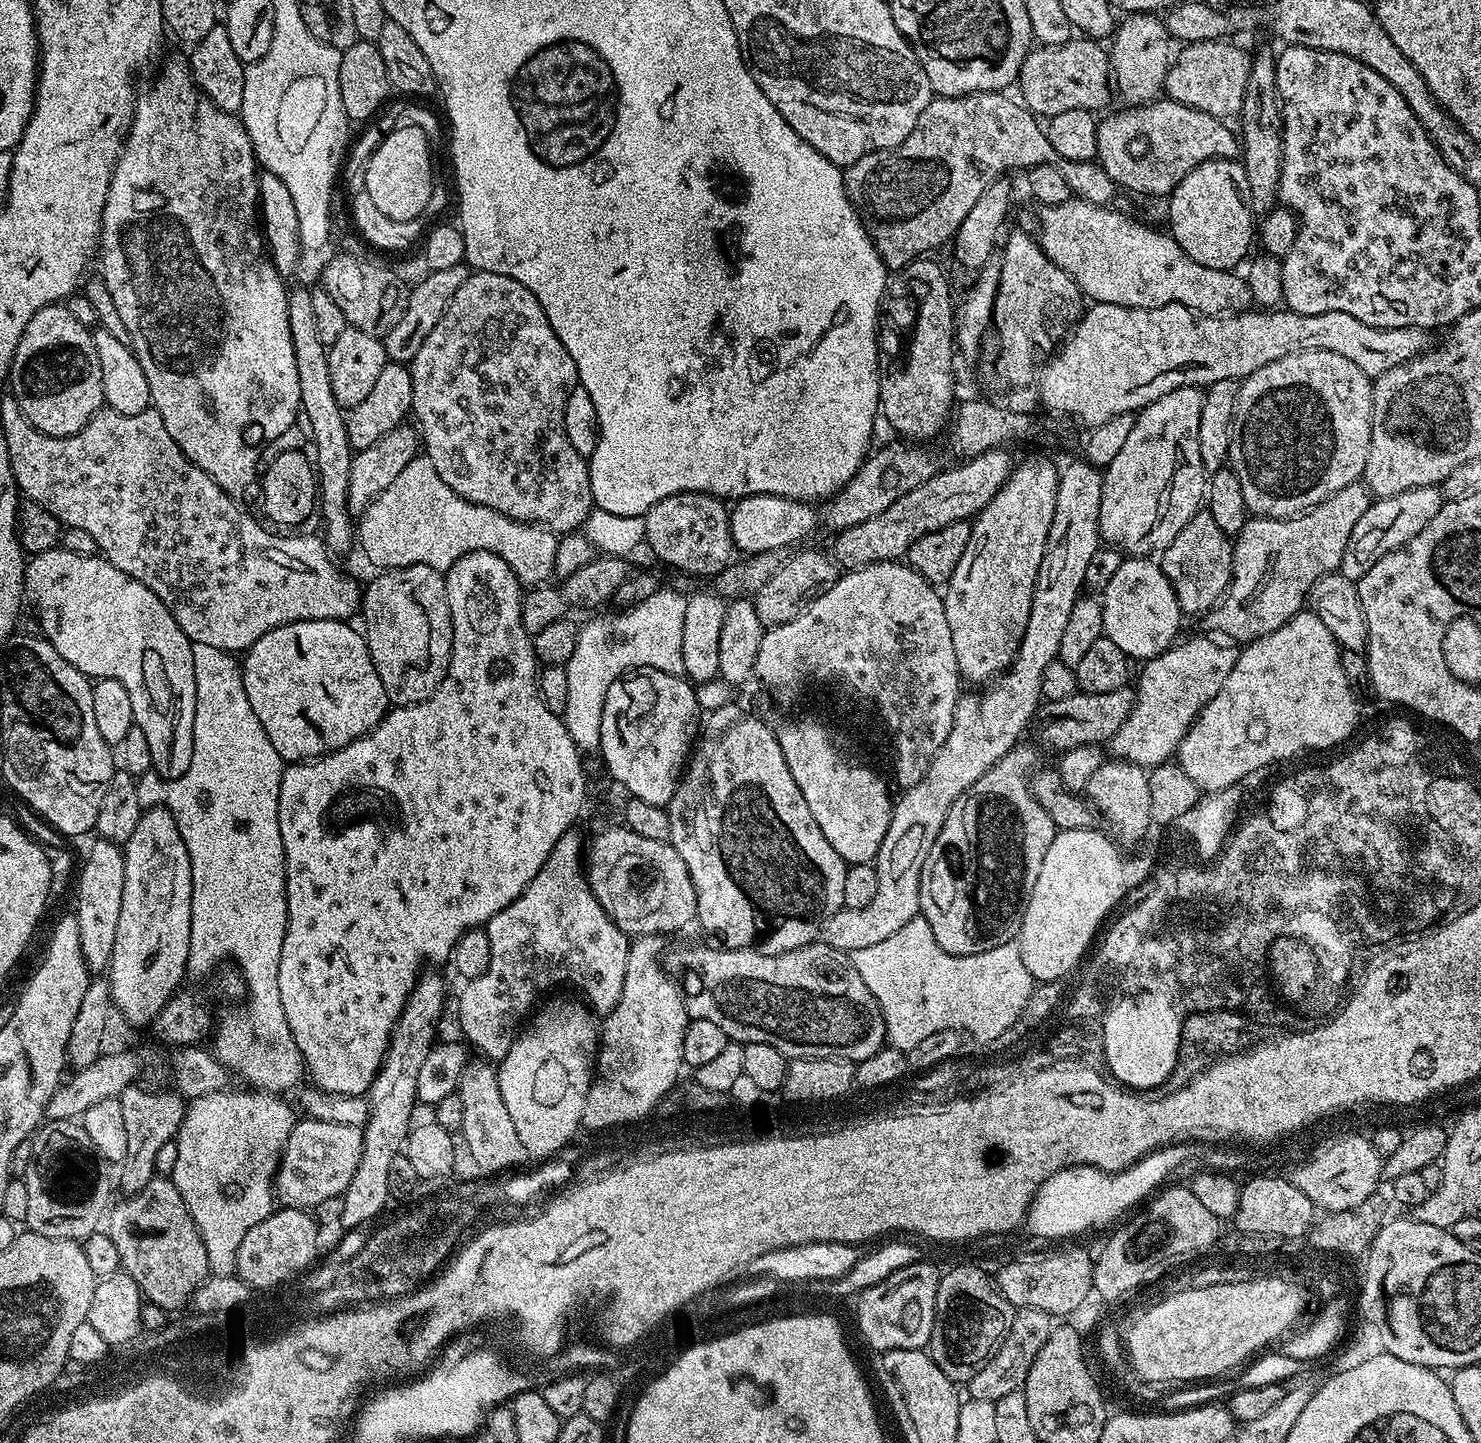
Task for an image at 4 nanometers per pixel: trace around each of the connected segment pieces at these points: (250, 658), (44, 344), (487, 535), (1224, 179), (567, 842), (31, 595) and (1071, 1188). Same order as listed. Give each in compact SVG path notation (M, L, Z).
M299 620L298 622L290 622L262 634L262 638L258 638L258 642L254 642L248 647L247 652L243 653L242 671L244 673L246 698L250 698L250 706L254 710L254 714L258 714L258 722L262 722L262 730L266 730L266 738L270 738L270 742L274 742L274 750L278 750L278 754L285 762L314 760L318 756L325 756L328 752L336 752L342 746L346 746L374 731L390 711L386 686L382 686L382 678L378 678L378 670L374 670L374 662L370 658L370 650L367 640L364 639L364 633L357 629L355 632L351 628L352 626L351 623L342 620Z
M63 303L48 304L40 308L26 322L26 330L22 330L22 338L18 338L18 346L14 350L12 371L10 373L10 395L18 402L22 414L42 434L51 436L73 436L90 422L94 413L105 407L102 390L102 366L98 366L98 350L94 350L92 332L70 314Z
M417 454L414 459L370 502L358 520L358 548L364 551L364 556L373 564L373 569L387 570L389 568L401 568L402 566L430 566L441 574L447 572L462 554L470 554L478 550L486 550L498 554L502 562L514 570L514 574L520 579L521 585L540 586L544 580L556 571L556 547L558 545L557 533L541 524L519 524L517 520L506 518L506 514L498 514L498 510L490 510L486 506L478 506L450 490L442 478L438 478L438 470L434 470L434 462L423 454Z
M1239 159L1207 160L1190 170L1167 197L1167 231L1194 262L1214 270L1236 270L1245 263L1252 236L1254 240L1254 213L1238 183L1243 179L1244 166Z
M569 830L554 842L554 850L550 850L550 858L542 862L542 870L534 874L530 886L510 906L506 906L498 914L494 914L496 924L488 924L492 932L500 932L500 920L504 924L544 924L540 932L544 932L544 944L548 948L564 948L560 952L560 960L568 960L568 972L580 980L583 999L596 1014L607 1014L618 1006L618 998L622 998L622 982L626 982L626 962L630 937L602 910L598 898L588 885L585 865L582 863L582 844L576 830Z
M59 546L45 552L37 552L25 563L24 595L27 603L29 605L32 603L30 608L35 613L37 622L40 623L40 631L44 639L50 642L50 646L54 646L54 650L58 650L58 654L62 654L62 658L66 658L66 662L70 662L70 666L77 668L83 676L96 680L114 678L118 682L122 682L122 686L126 686L126 691L130 694L130 706L134 706L135 725L141 728L143 734L146 734L147 745L150 746L150 758L155 775L157 777L164 776L165 781L170 781L186 774L186 770L190 770L190 758L194 758L194 710L196 709L194 650L192 649L192 641L178 626L178 622L174 622L170 610L166 610L163 602L153 592L146 590L146 586L142 586L142 582L130 578L130 574L122 574L122 570L118 570L118 566L114 566L103 556L74 554Z
M1159 1149L1148 1153L1143 1159L1138 1160L1131 1167L1121 1172L1113 1174L1104 1174L1100 1168L1092 1165L1080 1165L1078 1167L1063 1168L1056 1172L1042 1184L1031 1202L1026 1217L1026 1226L1033 1234L1040 1238L1048 1238L1056 1242L1058 1238L1070 1238L1082 1234L1090 1229L1102 1228L1112 1222L1117 1223L1122 1217L1125 1217L1128 1210L1133 1211L1144 1201L1147 1201L1168 1179L1174 1175L1174 1156L1170 1152Z

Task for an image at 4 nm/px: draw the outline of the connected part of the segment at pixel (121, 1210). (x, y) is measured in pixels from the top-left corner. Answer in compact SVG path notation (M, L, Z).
M153 1178L141 1192L134 1192L123 1198L125 1200L120 1205L117 1203L106 1216L106 1231L114 1246L118 1246L121 1269L128 1272L134 1282L138 1282L147 1303L156 1304L167 1312L180 1309L193 1299L197 1289L209 1277L211 1268L204 1239L196 1229L196 1223L192 1221L192 1215L178 1186L170 1178Z

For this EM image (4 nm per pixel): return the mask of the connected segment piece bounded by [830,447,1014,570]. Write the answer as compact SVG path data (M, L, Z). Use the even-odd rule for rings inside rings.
M1003 447L965 459L957 468L945 467L926 483L902 495L877 517L837 533L834 536L836 545L830 549L831 555L844 570L865 568L867 564L877 564L883 560L900 560L918 538L934 530L942 530L942 526L950 526L959 520L971 521L979 516L994 494L998 494L1000 487L1007 482L1013 467L1014 459Z

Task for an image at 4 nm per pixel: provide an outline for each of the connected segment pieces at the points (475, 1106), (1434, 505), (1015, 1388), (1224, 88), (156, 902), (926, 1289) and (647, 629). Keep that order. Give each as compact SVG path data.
M469 1063L458 1085L462 1110L466 1110L466 1115L462 1118L462 1137L464 1136L464 1144L468 1147L469 1158L482 1171L504 1174L524 1166L519 1164L529 1163L530 1157L526 1146L522 1146L522 1138L518 1138L518 1130L514 1128L514 1118L510 1116L510 1110L506 1110L506 1102L502 1102L496 1068L491 1063L483 1063Z
M1422 486L1421 488L1411 488L1402 494L1393 496L1381 496L1373 499L1372 505L1358 518L1358 526L1354 526L1354 534L1350 534L1350 542L1346 542L1344 557L1340 563L1338 572L1353 582L1362 578L1378 558L1390 554L1394 550L1401 548L1418 530L1438 514L1440 507L1446 500L1441 493L1441 489L1436 486Z
M1022 1308L1012 1320L1012 1329L1004 1336L1004 1341L996 1347L996 1353L976 1371L966 1382L967 1395L971 1398L982 1398L982 1402L995 1404L1005 1394L1021 1391L1026 1382L1026 1374L1030 1374L1030 1366L1034 1366L1034 1358L1038 1358L1038 1350L1046 1346L1046 1338L1050 1338L1054 1327L1054 1318L1042 1310Z
M1227 39L1185 44L1169 63L1162 92L1169 100L1176 100L1211 116L1236 118L1240 115L1246 94L1251 65L1252 56L1244 53L1236 42Z
M163 806L145 811L134 834L122 847L126 883L122 886L122 910L118 913L114 954L108 963L106 979L118 1016L132 1024L148 1026L176 995L188 972L192 867L186 842L182 842L174 818Z
M919 1262L902 1266L876 1285L872 1285L855 1297L856 1324L864 1340L880 1354L890 1350L927 1349L934 1330L936 1295L940 1285L941 1269Z
M661 590L656 592L650 598L646 598L642 602L635 604L633 608L623 609L620 616L600 616L604 614L596 614L592 621L589 622L585 628L579 629L580 637L574 646L574 654L568 660L566 665L568 669L568 677L570 678L570 702L566 702L566 710L563 714L564 725L570 734L570 738L576 743L577 748L581 753L588 754L588 752L595 753L600 746L600 727L602 726L602 706L606 702L606 690L610 690L610 686L614 681L627 672L630 668L653 668L654 670L662 670L666 674L674 674L675 676L684 676L684 667L682 666L682 617L686 614L686 599L681 593L671 590Z

